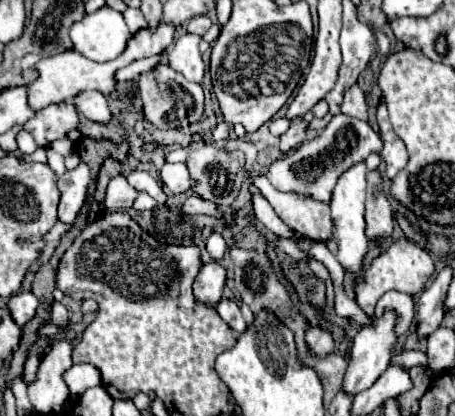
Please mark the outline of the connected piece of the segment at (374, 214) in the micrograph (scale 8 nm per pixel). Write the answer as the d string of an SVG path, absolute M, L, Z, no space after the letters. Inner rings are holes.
M370 171L366 179L366 235L372 241L388 239L394 229L394 215L386 195L380 189L380 171Z

